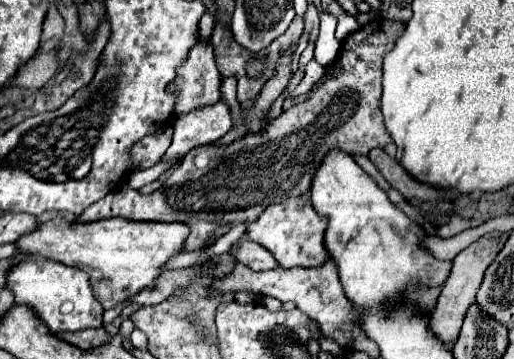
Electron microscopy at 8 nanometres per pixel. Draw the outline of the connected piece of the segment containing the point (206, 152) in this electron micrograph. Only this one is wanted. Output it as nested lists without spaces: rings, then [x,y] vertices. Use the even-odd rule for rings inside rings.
[[[384,17],[368,21],[342,41],[336,61],[340,73],[314,87],[304,103],[284,111],[272,125],[226,147],[196,147],[172,169],[162,189],[142,195],[124,185],[90,205],[78,219],[126,217],[132,221],[180,221],[190,227],[184,251],[196,251],[206,245],[212,229],[220,225],[250,225],[270,203],[304,195],[310,189],[316,165],[320,165],[328,149],[338,147],[350,155],[368,155],[370,149],[392,141],[380,111],[382,59],[402,33],[402,21]]]

